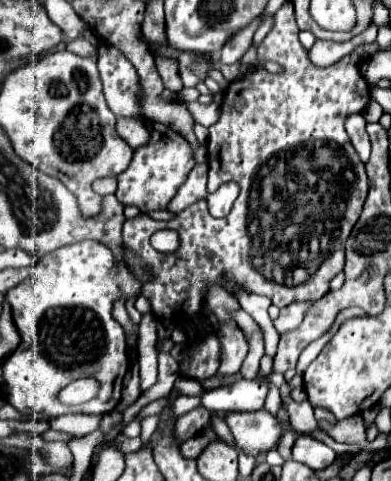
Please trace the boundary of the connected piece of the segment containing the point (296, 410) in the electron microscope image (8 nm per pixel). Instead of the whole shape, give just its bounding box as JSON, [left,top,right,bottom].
[280,384,318,434]

